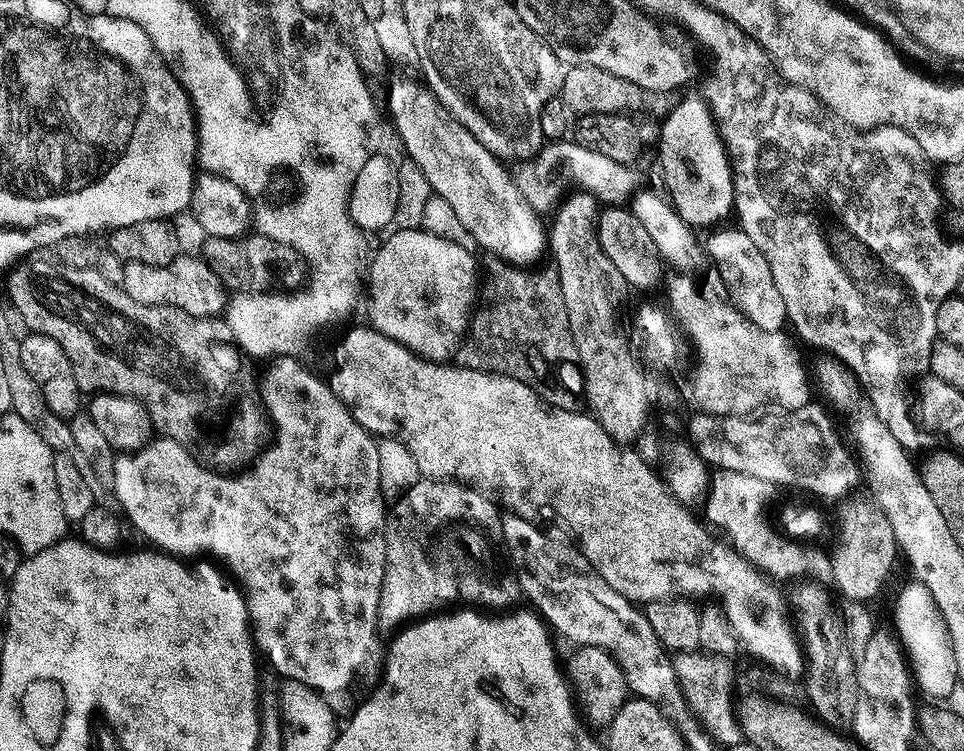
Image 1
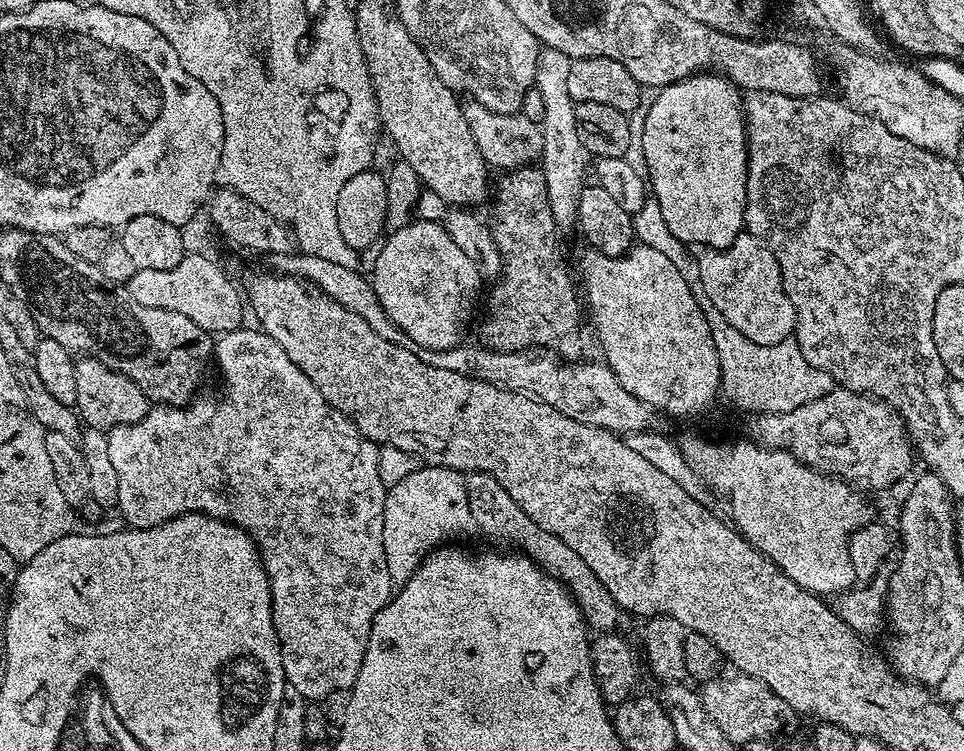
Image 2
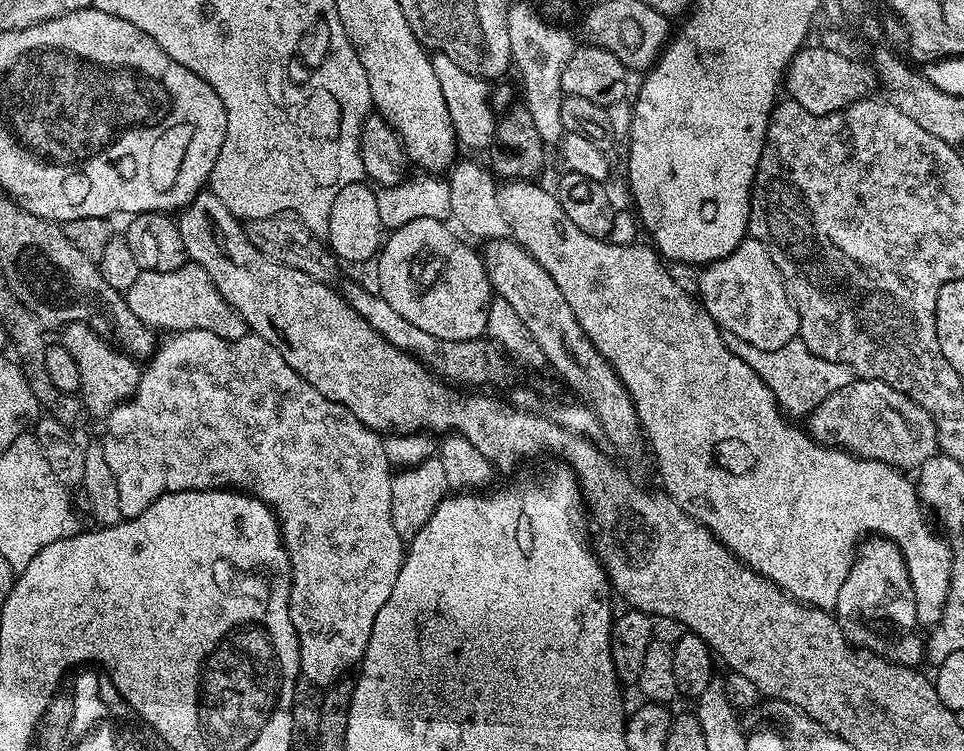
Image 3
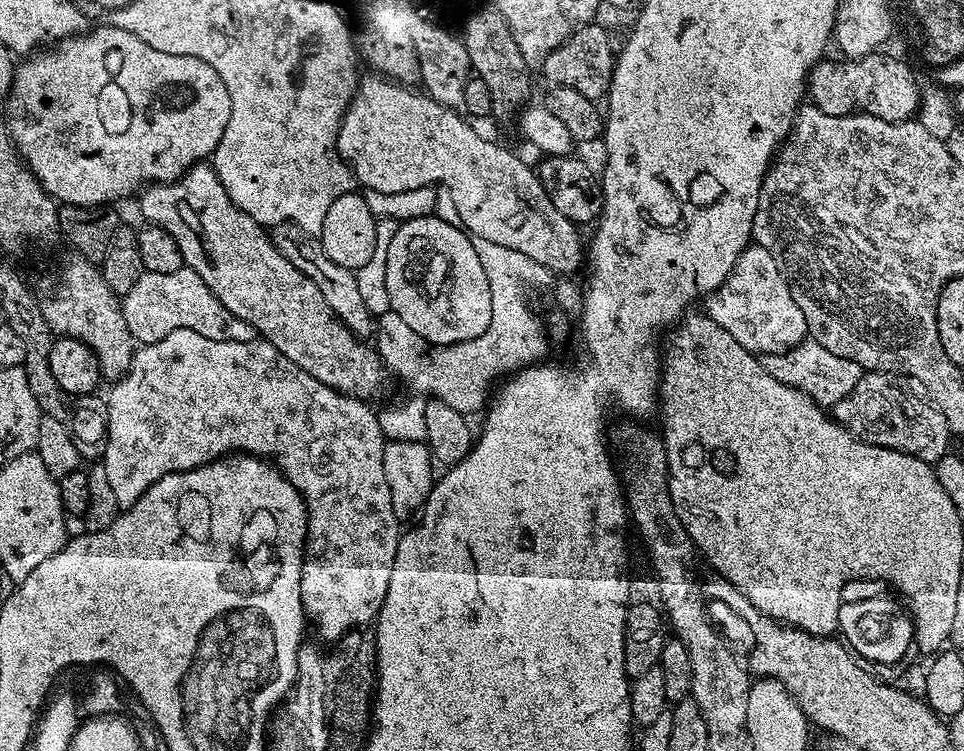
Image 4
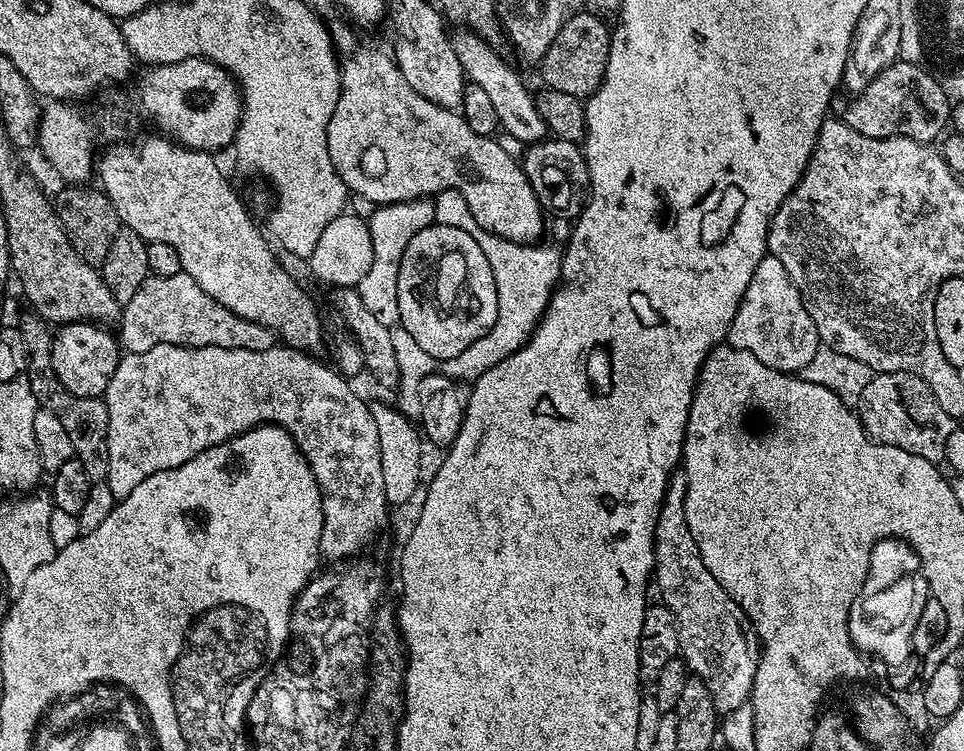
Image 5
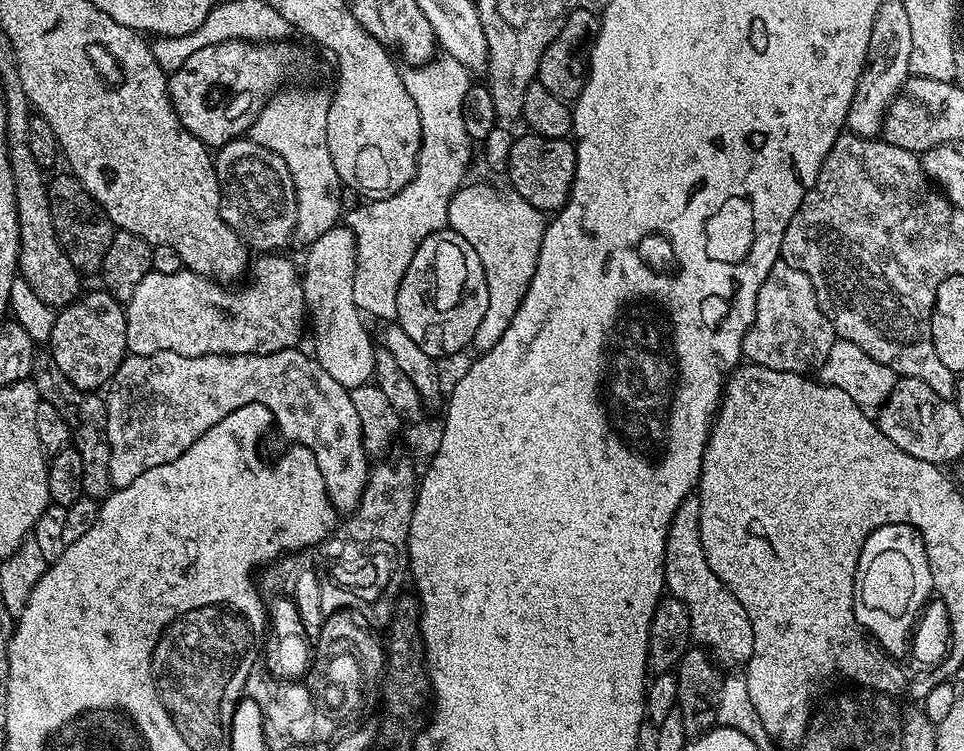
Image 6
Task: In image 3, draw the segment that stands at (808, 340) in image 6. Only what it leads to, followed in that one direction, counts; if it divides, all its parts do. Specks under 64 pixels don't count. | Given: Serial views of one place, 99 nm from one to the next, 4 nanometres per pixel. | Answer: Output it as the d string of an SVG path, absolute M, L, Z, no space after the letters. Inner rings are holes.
M746 238L726 258L703 269L698 299L728 336L742 338L758 350L773 352L800 334L800 315L788 296L776 258L766 245Z

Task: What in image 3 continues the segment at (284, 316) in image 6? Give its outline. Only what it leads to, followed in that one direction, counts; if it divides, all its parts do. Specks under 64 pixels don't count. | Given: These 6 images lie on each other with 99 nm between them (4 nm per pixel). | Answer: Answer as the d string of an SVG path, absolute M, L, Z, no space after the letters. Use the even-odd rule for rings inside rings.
M186 263L178 270L169 272L146 272L141 270L138 279L134 281L134 286L126 293L128 309L147 328L159 330L161 333L175 334L177 332L193 332L194 330L206 330L213 332L223 338L223 340L237 340L249 335L250 329L245 324L243 318L236 313L235 308L229 306L222 298L220 291L212 284L212 279L202 270L202 266L194 263Z

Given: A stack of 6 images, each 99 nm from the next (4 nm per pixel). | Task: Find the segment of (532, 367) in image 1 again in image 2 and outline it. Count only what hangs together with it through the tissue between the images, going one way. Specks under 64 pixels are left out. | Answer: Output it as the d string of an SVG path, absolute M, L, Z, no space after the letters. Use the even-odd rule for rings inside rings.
M540 166L509 168L497 176L500 177L494 180L496 221L491 221L490 227L504 267L502 275L491 285L479 343L495 352L547 350L561 358L579 357L576 335L580 332L582 310L577 287L575 290L572 286L556 245L558 227L548 205L543 170Z

